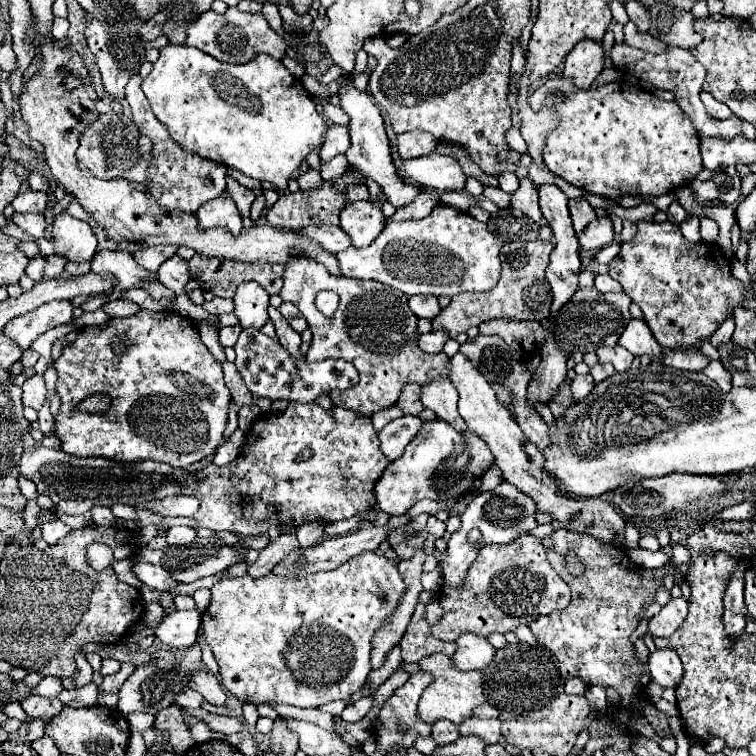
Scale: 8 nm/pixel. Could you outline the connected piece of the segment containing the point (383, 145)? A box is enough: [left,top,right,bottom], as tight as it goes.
[339,79,423,207]

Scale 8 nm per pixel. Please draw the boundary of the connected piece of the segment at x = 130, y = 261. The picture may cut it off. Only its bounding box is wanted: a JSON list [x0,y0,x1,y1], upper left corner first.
[91,251,153,289]

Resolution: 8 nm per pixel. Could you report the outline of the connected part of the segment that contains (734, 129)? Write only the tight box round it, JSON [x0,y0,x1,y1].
[611,43,743,141]

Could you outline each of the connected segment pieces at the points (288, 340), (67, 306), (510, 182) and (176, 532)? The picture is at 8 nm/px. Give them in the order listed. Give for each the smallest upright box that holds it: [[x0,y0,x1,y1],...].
[[269,307,301,357],[3,301,73,351],[499,171,519,193],[167,527,197,545]]

